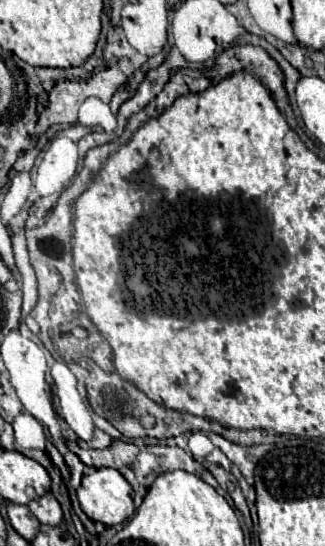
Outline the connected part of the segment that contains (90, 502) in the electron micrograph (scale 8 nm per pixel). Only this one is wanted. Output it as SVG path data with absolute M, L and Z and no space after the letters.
M99 468L83 476L77 496L83 512L93 522L117 526L135 512L131 492L131 484L121 476L121 472Z

